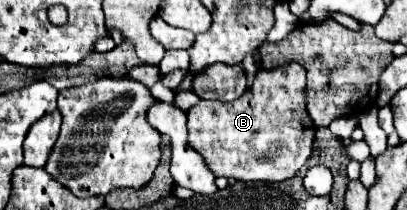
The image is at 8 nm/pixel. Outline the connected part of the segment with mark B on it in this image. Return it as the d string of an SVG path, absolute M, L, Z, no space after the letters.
M298 63L258 69L250 89L232 103L200 101L188 113L188 147L198 151L214 177L286 181L312 155L316 127L306 111L306 71Z

